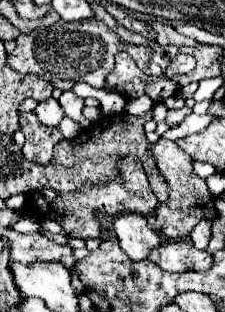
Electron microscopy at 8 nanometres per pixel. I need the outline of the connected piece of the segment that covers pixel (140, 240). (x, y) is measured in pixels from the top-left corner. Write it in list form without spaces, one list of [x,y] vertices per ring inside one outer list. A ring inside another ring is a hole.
[[[125,213],[115,221],[115,233],[121,249],[135,261],[147,259],[149,253],[161,245],[159,233],[153,231],[147,219],[139,213]]]

